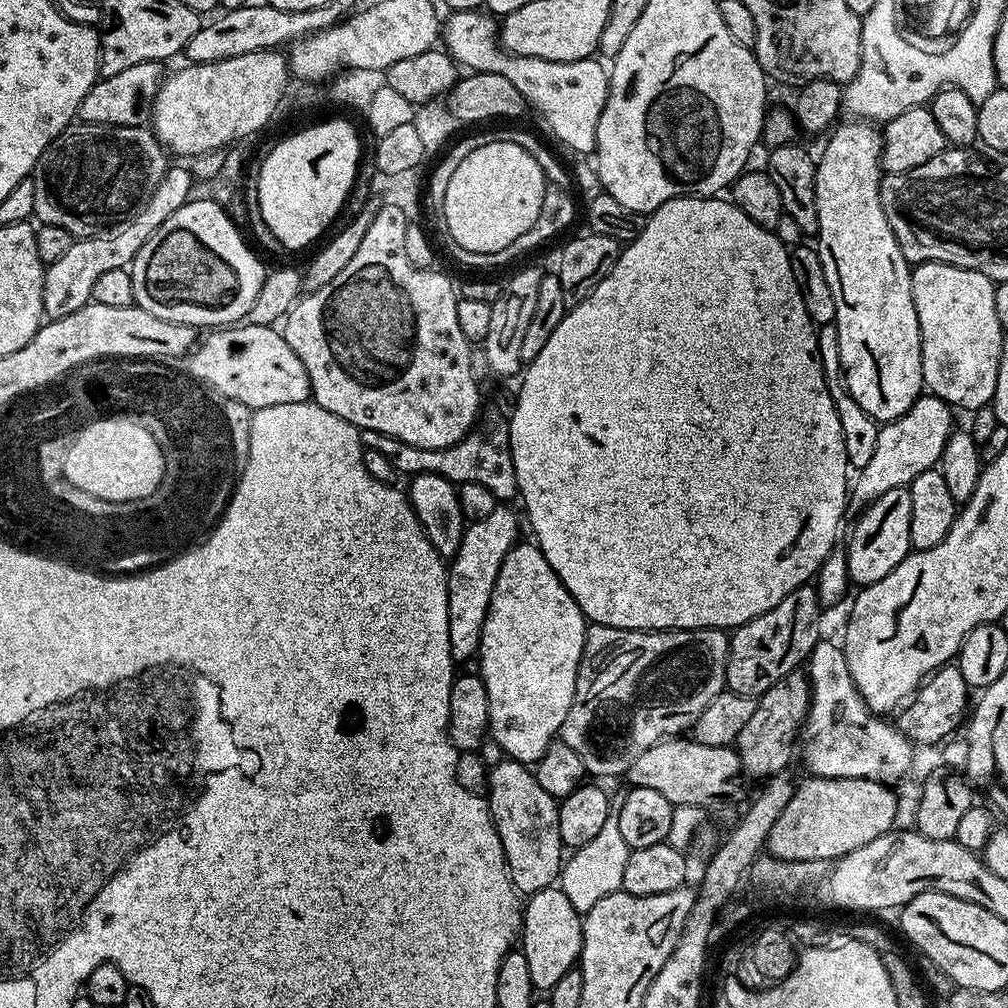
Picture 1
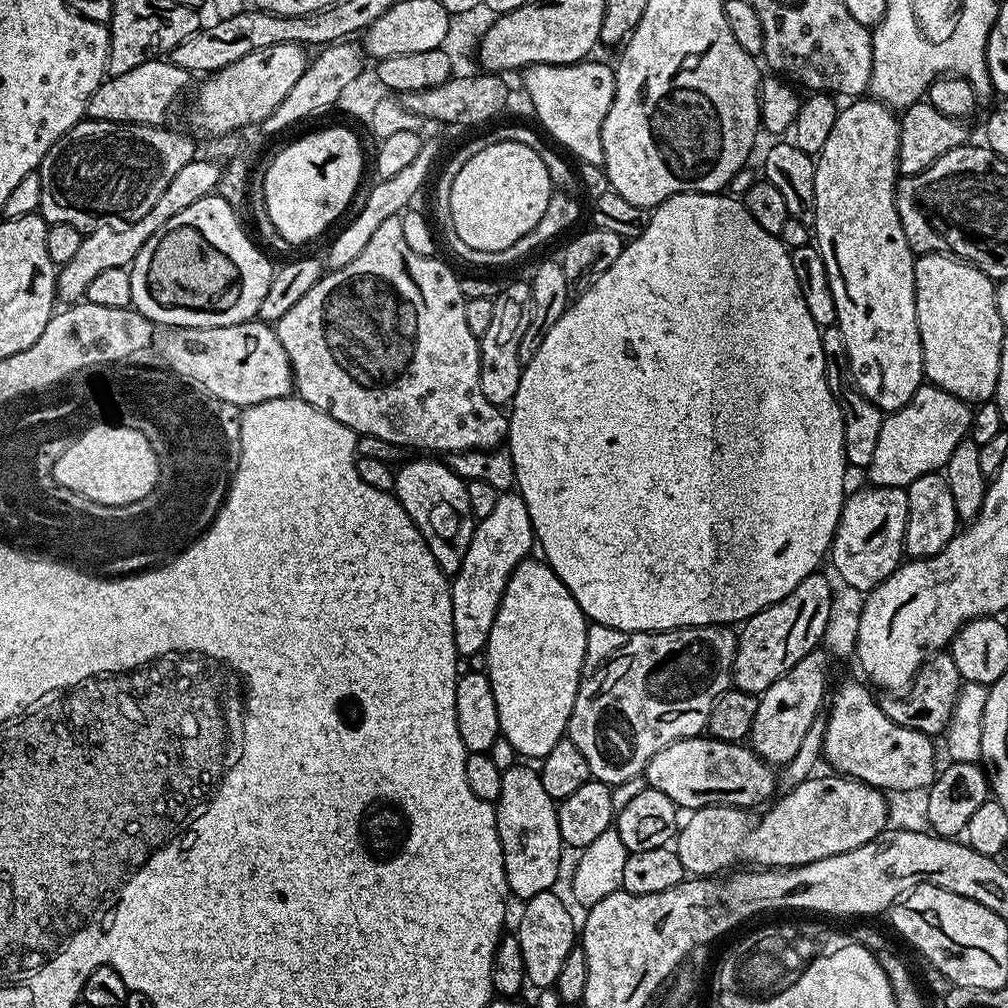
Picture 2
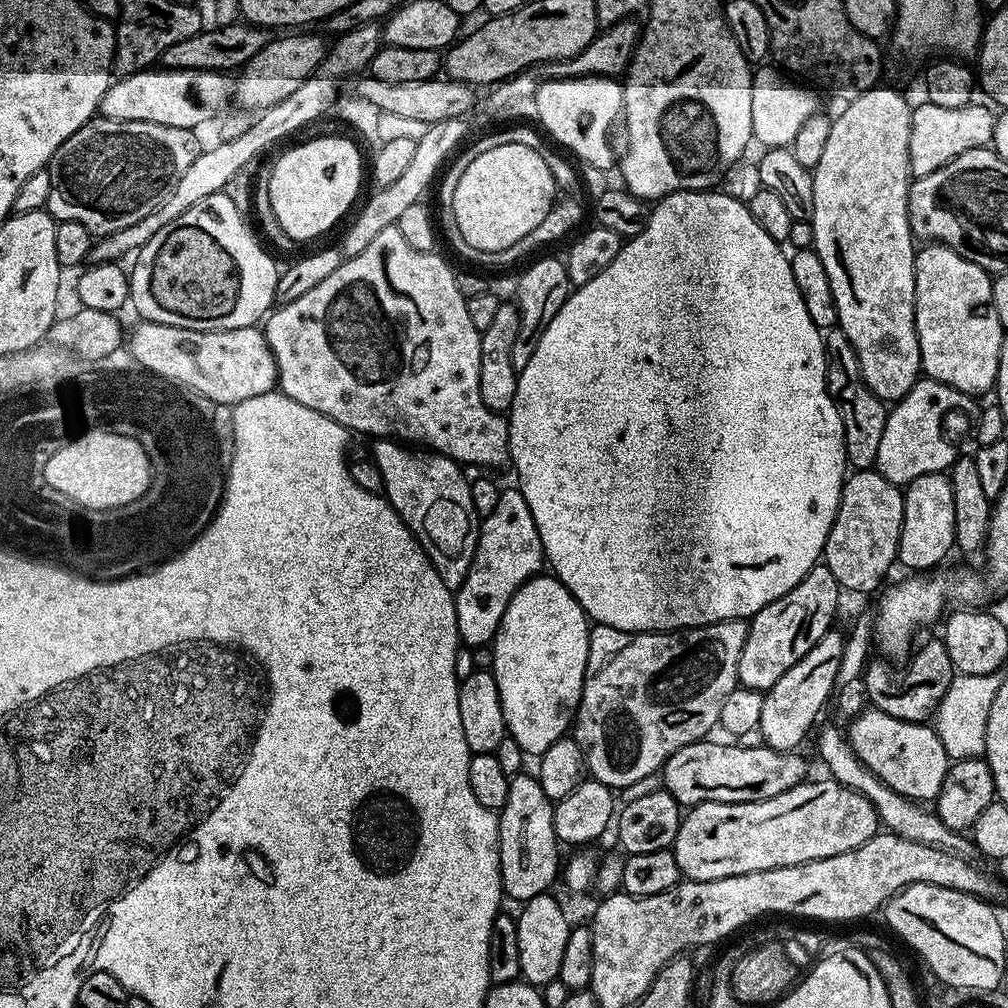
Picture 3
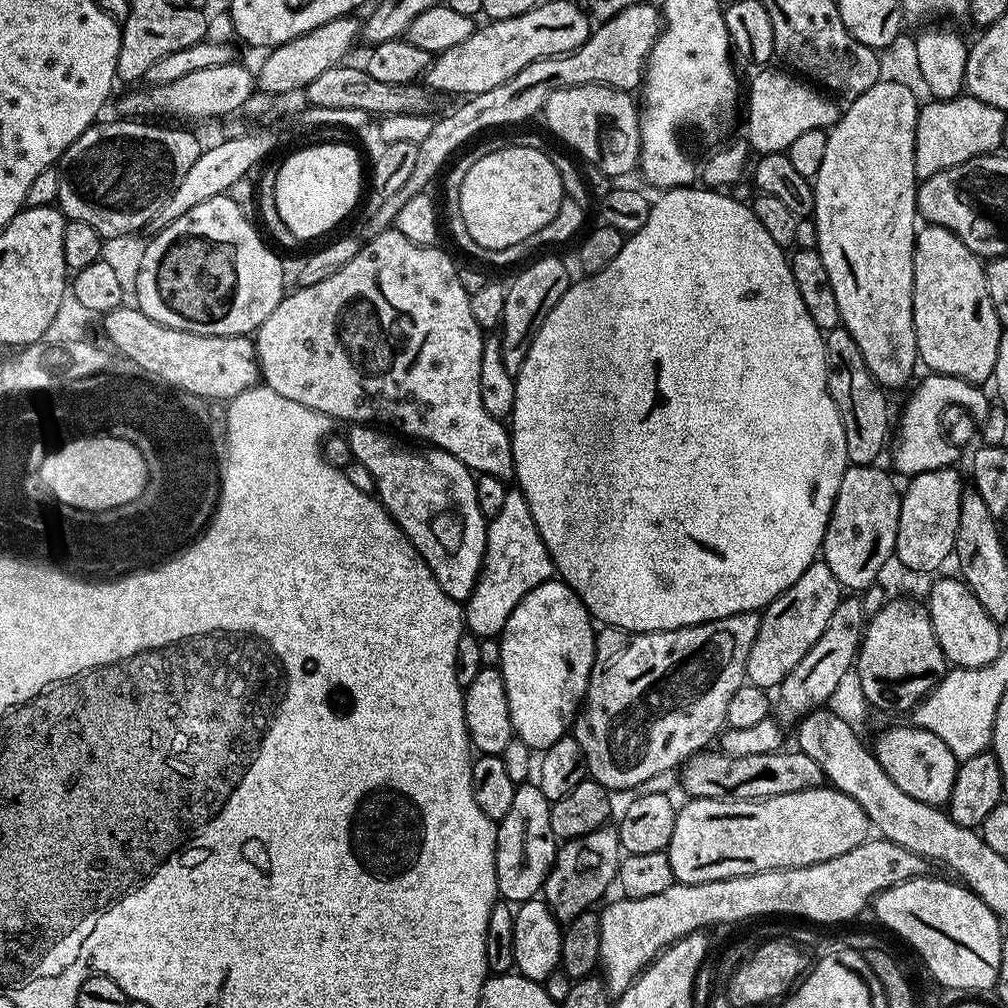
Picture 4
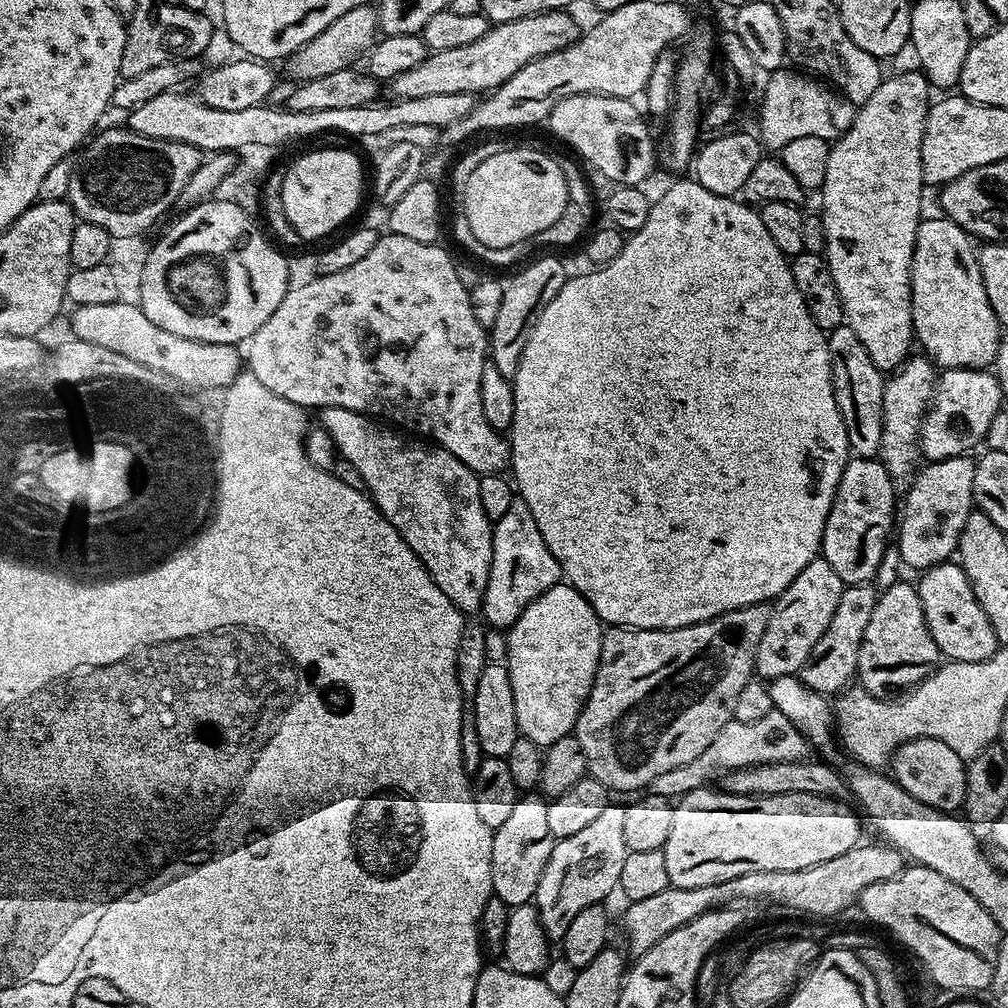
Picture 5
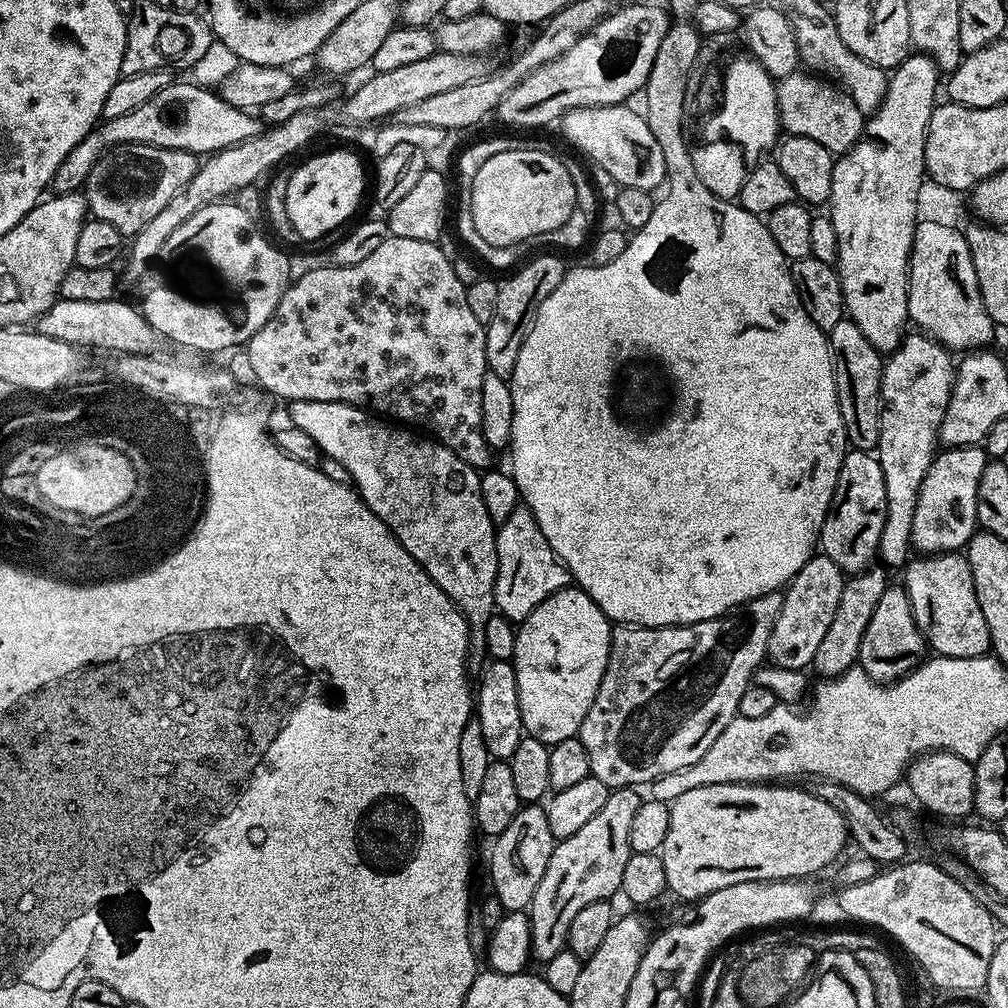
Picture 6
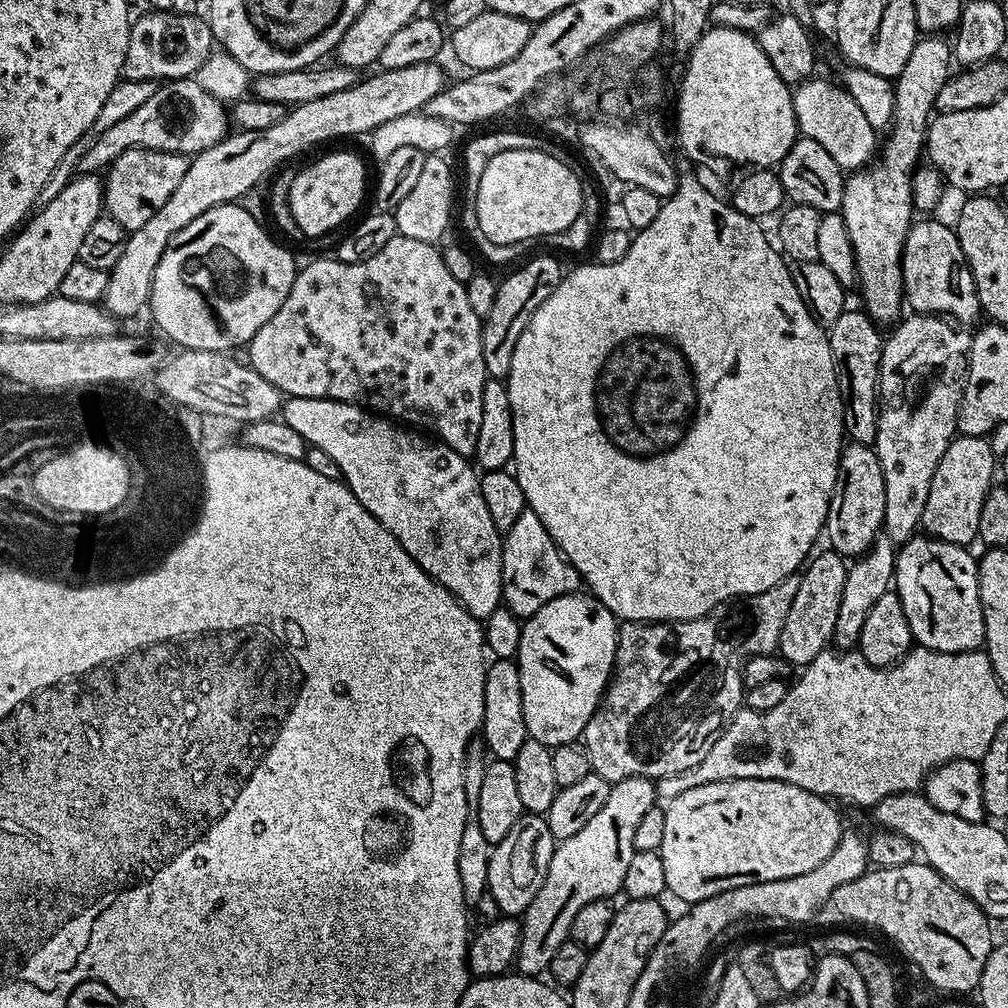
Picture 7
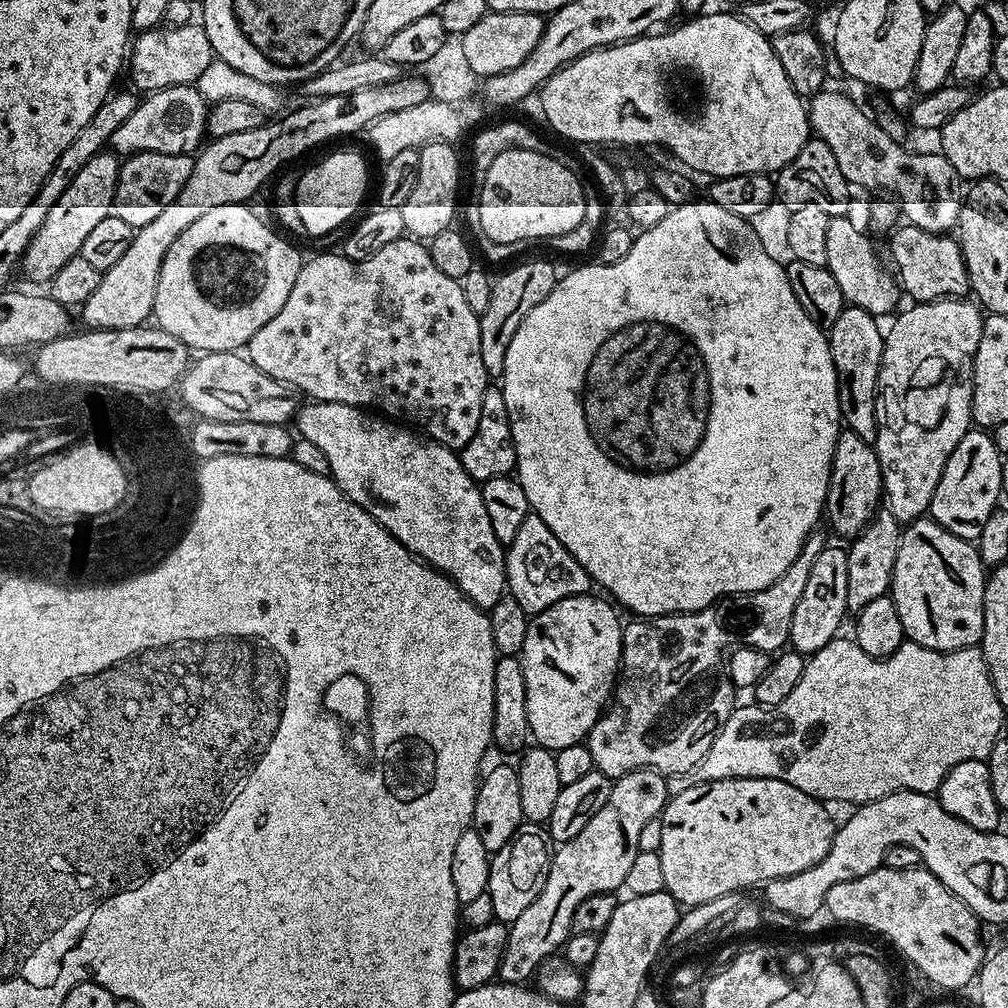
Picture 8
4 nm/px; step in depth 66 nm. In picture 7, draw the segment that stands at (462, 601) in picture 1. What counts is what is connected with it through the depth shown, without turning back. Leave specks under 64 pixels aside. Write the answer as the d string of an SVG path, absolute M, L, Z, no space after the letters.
M525 507L522 514L518 514L514 526L503 537L502 548L502 576L501 594L503 607L519 618L532 616L546 602L550 602L556 596L565 596L571 592L579 592L582 581L578 570L561 553L560 548L542 526L542 518L534 514L534 510Z

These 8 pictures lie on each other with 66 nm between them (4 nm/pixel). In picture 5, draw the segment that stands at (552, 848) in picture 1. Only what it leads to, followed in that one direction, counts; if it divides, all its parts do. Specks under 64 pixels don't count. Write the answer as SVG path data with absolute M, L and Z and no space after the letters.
M524 794L517 799L514 811L492 834L492 891L510 906L527 904L538 890L542 870L550 862L553 839L546 819L548 800L540 794Z

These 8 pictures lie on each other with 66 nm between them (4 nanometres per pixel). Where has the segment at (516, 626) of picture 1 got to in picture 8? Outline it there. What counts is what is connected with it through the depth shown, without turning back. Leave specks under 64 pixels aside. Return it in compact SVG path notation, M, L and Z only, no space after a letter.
M585 594L583 596L562 598L562 602L554 602L554 606L535 613L528 621L526 640L522 644L519 658L520 665L522 666L522 678L526 678L526 718L528 719L528 730L531 739L542 748L555 750L557 748L585 743L590 730L598 722L598 718L603 714L605 708L608 707L612 693L616 687L618 673L620 671L620 651L622 650L622 620L616 617L617 609L607 599L604 599L605 601L599 600L598 597L592 595Z

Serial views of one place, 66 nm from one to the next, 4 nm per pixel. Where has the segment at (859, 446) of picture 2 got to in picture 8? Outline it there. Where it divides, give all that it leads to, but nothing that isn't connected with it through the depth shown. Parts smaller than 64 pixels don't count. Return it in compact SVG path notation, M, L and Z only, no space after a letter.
M845 306L842 314L838 314L838 322L827 329L826 335L830 354L836 371L836 385L838 386L838 402L840 403L840 419L847 431L858 434L867 444L875 445L876 429L878 427L878 389L880 387L880 363L884 349L884 332L879 328L877 317L866 310Z

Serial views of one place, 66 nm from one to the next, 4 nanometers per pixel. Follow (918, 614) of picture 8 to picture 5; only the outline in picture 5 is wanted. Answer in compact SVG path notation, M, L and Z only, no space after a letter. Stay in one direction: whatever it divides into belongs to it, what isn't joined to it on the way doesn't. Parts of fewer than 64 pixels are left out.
M945 562L936 564L923 573L918 580L922 614L926 614L926 626L940 648L941 657L949 661L982 662L990 660L997 650L996 635L986 618L974 590L961 570L959 563Z

